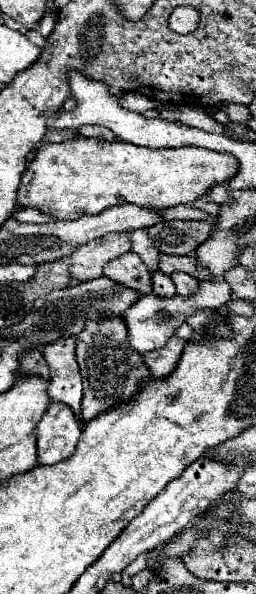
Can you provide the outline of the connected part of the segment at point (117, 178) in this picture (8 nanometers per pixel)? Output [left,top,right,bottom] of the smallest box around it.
[18,138,238,220]

